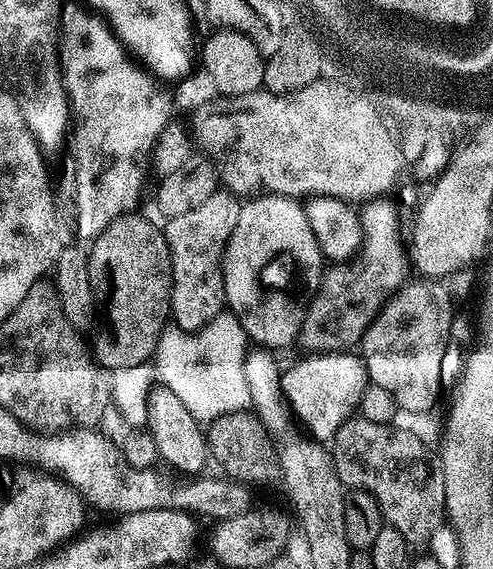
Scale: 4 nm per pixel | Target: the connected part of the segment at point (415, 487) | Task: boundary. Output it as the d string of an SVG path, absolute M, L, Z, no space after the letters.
M353 415L348 420L342 423L342 427L338 427L338 431L333 435L330 442L330 452L332 454L332 462L336 468L338 479L345 487L352 491L363 491L371 495L371 497L380 505L381 518L387 524L394 526L398 531L402 531L402 539L406 539L409 546L416 547L416 545L427 546L431 537L438 529L445 524L446 521L446 483L444 482L444 472L440 466L437 454L428 450L428 445L416 433L411 433L408 429L399 429L399 424L389 423L383 425L382 423L370 423L370 419L359 415Z

